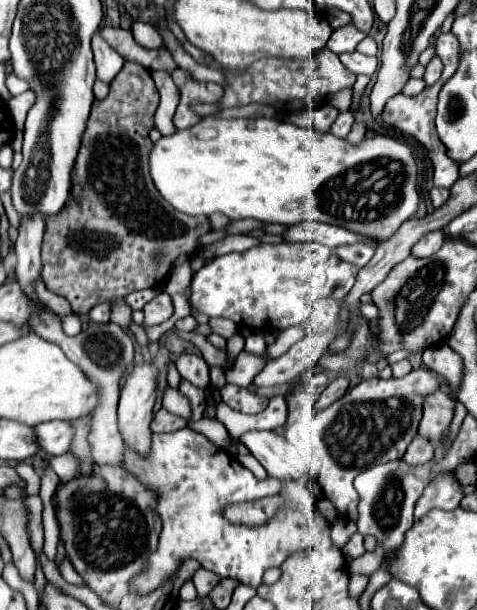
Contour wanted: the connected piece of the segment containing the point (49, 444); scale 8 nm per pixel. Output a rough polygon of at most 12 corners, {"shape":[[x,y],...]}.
{"shape":[[63,420],[35,426],[39,448],[51,456],[71,448],[71,424]]}

